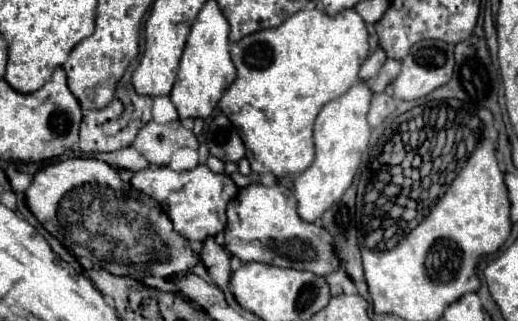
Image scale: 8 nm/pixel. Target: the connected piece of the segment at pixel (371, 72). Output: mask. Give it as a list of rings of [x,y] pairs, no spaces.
[[[377,46],[377,50],[361,64],[361,72],[359,72],[359,78],[361,80],[369,80],[369,78],[375,78],[377,76],[377,70],[383,66],[383,62],[387,60],[387,54],[381,46]]]

